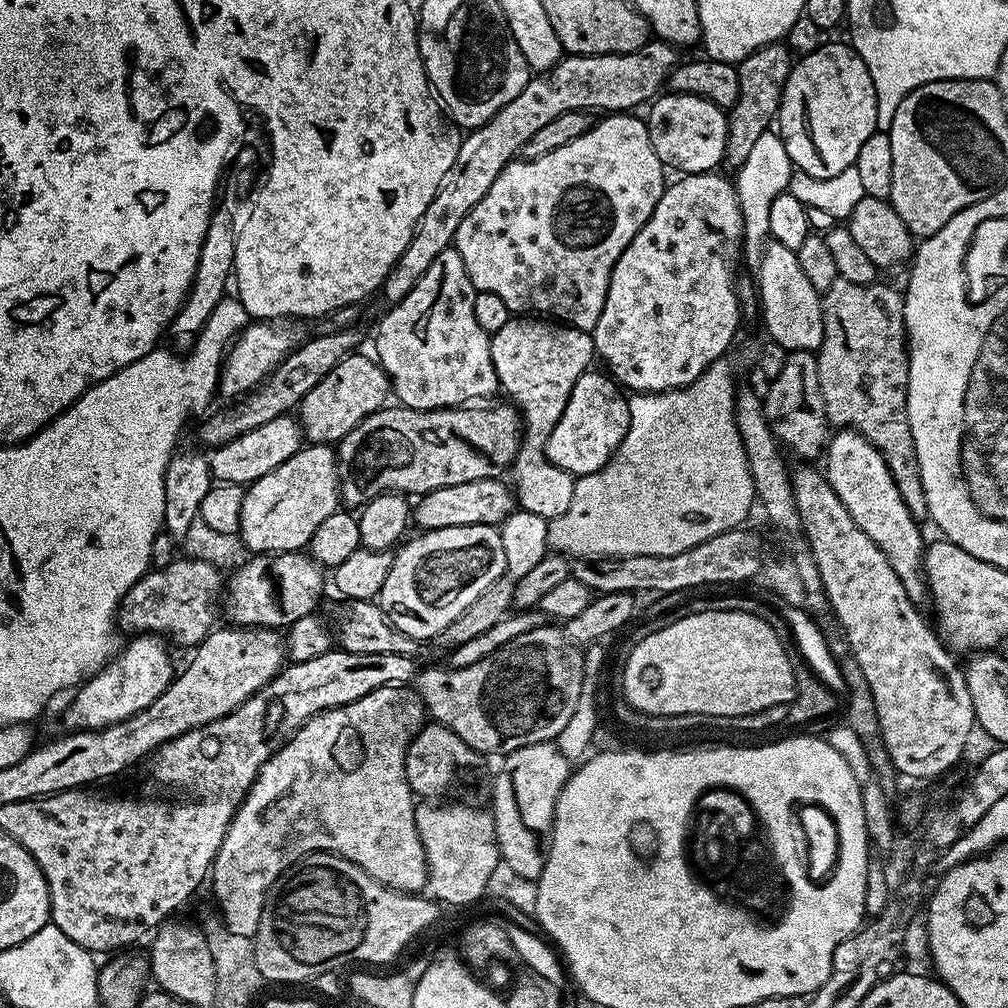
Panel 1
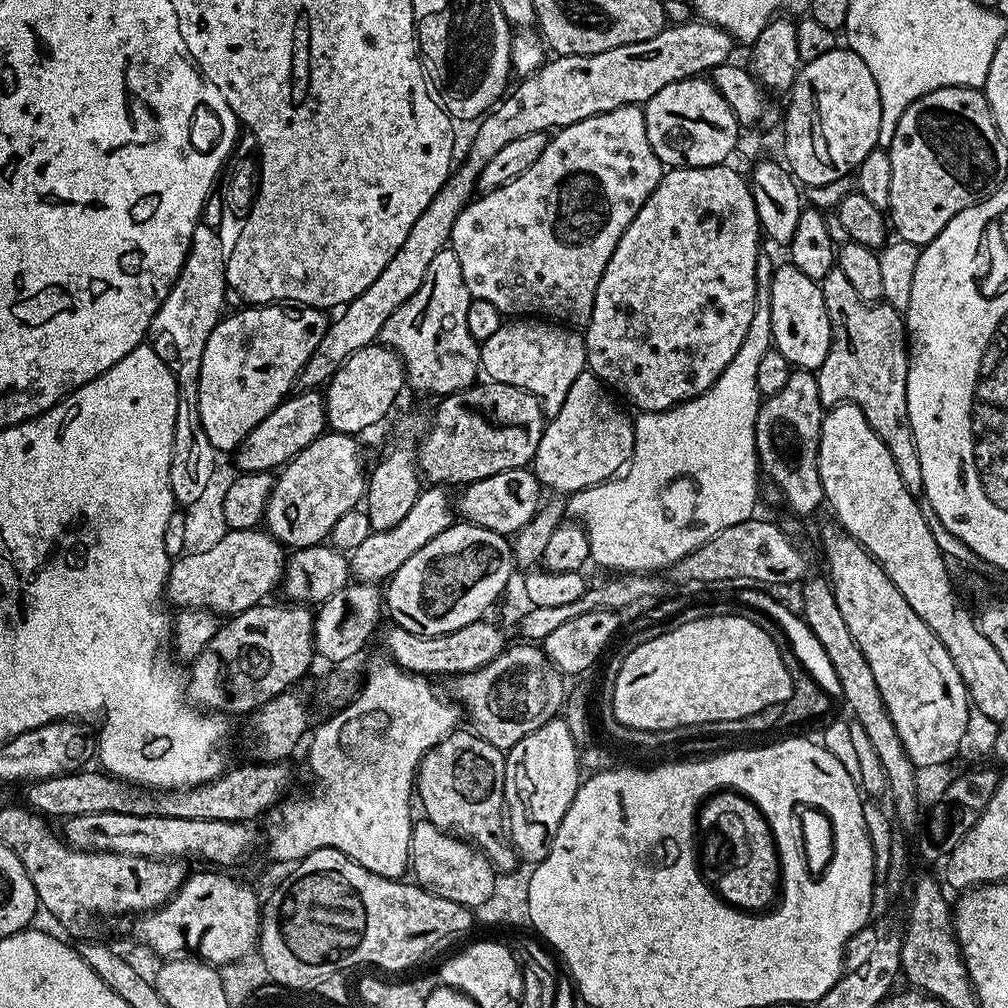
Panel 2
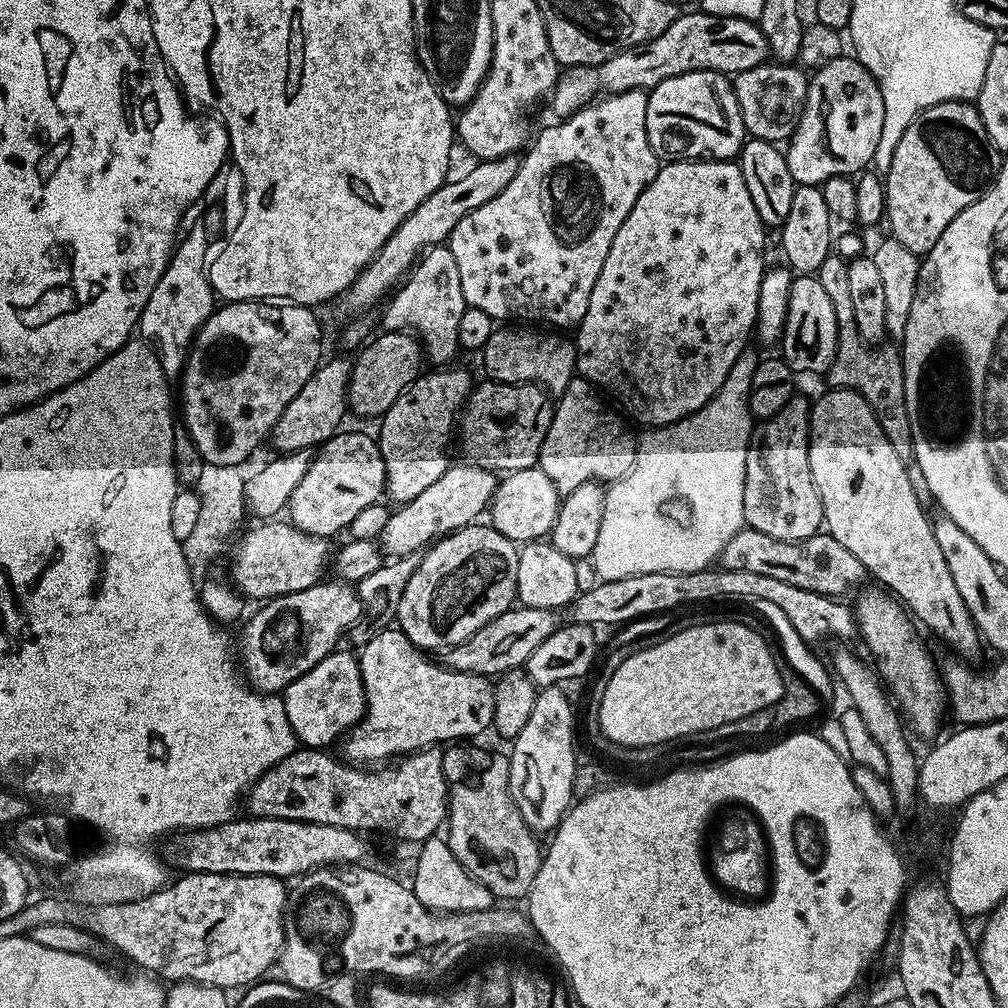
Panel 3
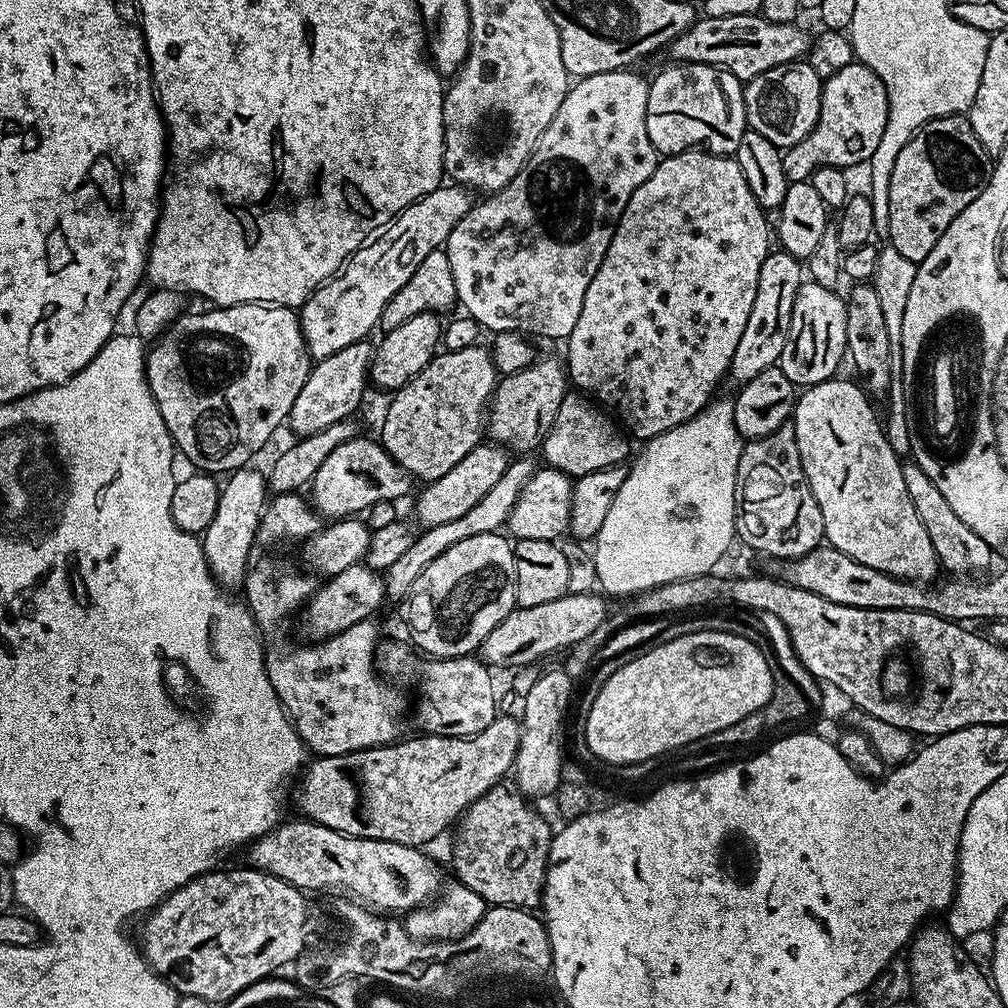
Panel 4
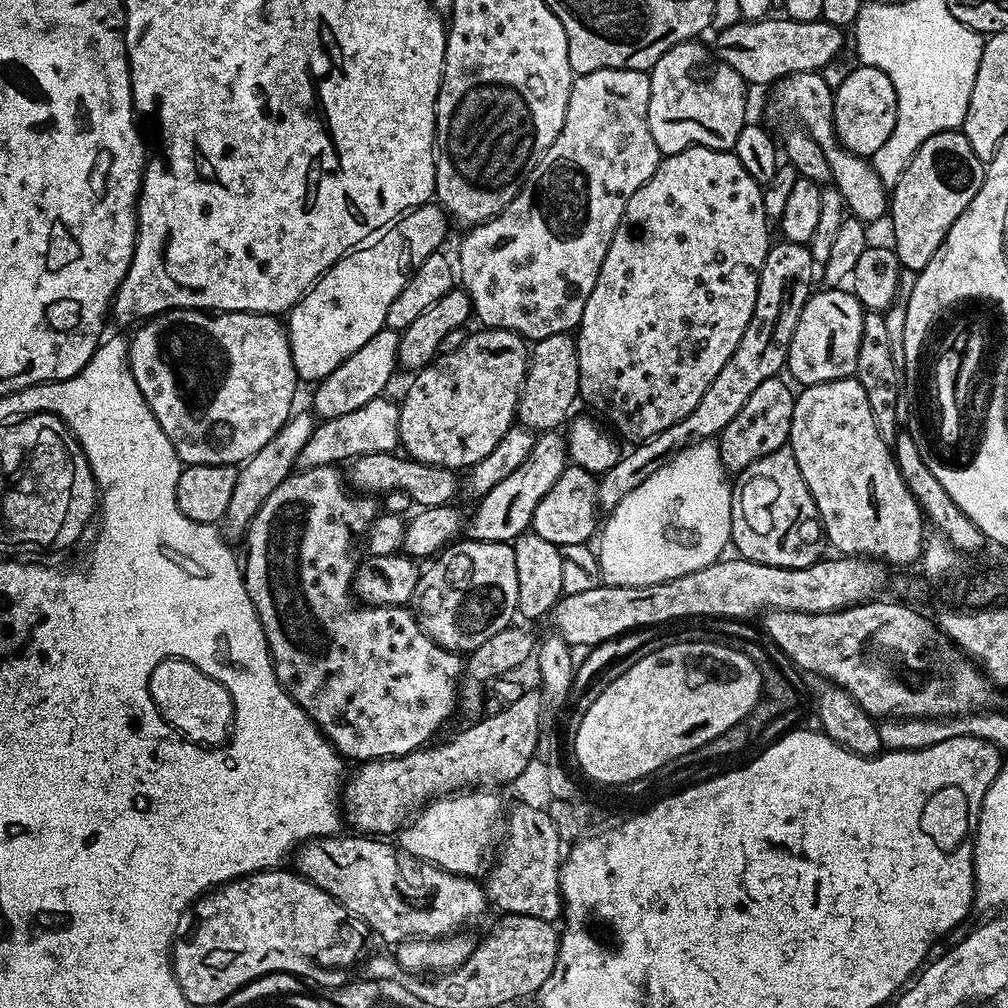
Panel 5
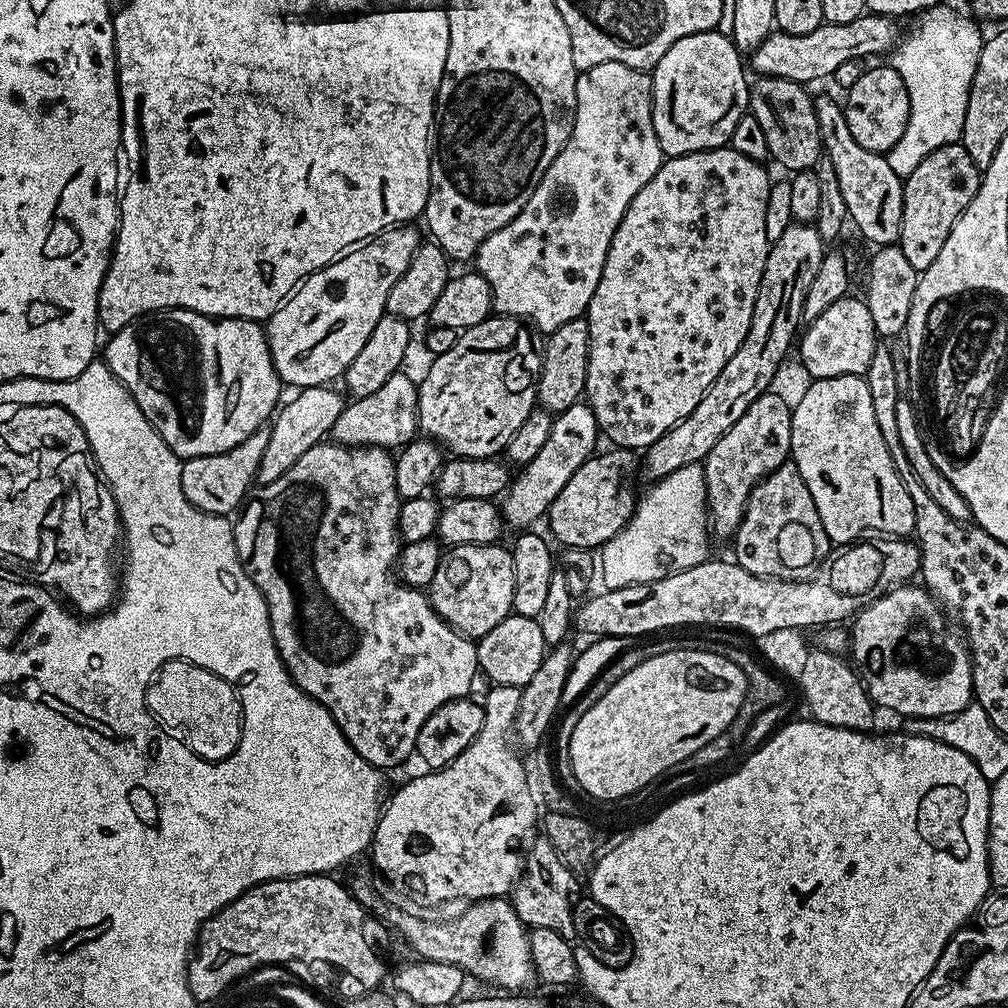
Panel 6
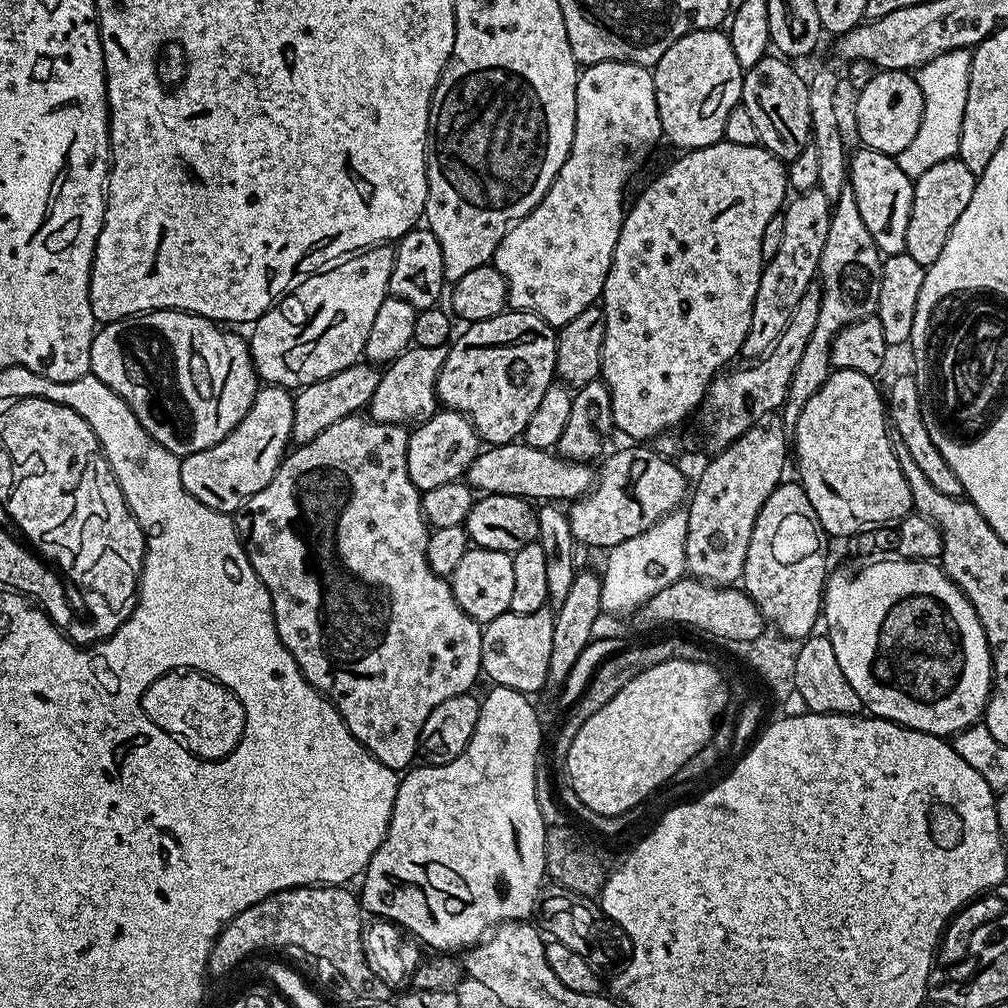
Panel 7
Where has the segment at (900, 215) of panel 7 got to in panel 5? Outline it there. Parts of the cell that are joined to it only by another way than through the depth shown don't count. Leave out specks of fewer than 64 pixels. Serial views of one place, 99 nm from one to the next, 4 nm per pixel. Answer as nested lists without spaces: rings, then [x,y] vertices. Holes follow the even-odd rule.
[[[821,71],[799,72],[784,76],[767,89],[768,112],[772,116],[793,116],[799,127],[818,142],[828,153],[828,165],[832,174],[831,183],[839,190],[847,211],[857,220],[871,222],[889,215],[890,192],[884,187],[882,178],[873,170],[865,157],[855,156],[846,150],[836,139],[834,126],[834,90],[826,84]]]

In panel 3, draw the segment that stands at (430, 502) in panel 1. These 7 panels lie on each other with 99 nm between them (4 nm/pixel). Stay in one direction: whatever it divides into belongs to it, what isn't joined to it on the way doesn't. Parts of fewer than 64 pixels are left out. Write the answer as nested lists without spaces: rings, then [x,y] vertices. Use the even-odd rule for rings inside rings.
[[[538,466],[509,472],[497,483],[491,503],[486,509],[487,519],[498,534],[513,542],[544,540],[558,518],[562,497],[555,490],[554,482]]]

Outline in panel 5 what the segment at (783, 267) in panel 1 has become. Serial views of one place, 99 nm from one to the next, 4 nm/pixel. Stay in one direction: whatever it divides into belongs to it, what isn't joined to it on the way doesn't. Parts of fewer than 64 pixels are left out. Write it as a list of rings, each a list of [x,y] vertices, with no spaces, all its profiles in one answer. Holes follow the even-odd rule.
[[[828,286],[823,290],[825,292],[813,291],[805,302],[802,314],[798,318],[798,326],[794,330],[794,338],[788,347],[786,368],[789,373],[792,371],[791,379],[796,379],[800,386],[825,384],[831,380],[847,380],[858,366],[858,344],[862,342],[862,322],[866,309],[859,298],[843,287]]]

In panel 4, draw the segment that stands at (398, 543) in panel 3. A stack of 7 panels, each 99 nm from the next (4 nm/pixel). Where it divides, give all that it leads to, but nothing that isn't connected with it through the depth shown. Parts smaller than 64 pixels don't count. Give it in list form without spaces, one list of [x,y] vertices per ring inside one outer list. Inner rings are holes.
[[[482,442],[458,466],[452,467],[449,472],[442,474],[442,478],[429,480],[423,485],[424,490],[415,497],[416,513],[415,519],[424,528],[442,526],[442,522],[454,522],[454,518],[462,518],[481,498],[486,498],[490,494],[490,489],[494,487],[494,482],[506,474],[510,463],[510,456],[501,445],[495,442]]]

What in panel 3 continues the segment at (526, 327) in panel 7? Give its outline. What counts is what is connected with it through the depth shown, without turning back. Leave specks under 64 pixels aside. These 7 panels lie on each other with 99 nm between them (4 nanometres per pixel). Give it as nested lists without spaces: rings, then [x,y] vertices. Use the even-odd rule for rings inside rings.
[[[440,366],[432,370],[436,372],[425,371],[417,376],[405,392],[398,394],[398,398],[394,398],[394,406],[390,406],[390,410],[386,410],[384,415],[379,417],[378,443],[384,463],[384,491],[393,505],[399,506],[418,498],[418,494],[422,494],[426,486],[433,484],[437,478],[442,478],[442,474],[450,467],[450,460],[447,460],[448,443],[451,440],[453,443],[458,417],[463,409],[464,401],[467,400],[474,387],[471,374],[464,368],[456,367]]]

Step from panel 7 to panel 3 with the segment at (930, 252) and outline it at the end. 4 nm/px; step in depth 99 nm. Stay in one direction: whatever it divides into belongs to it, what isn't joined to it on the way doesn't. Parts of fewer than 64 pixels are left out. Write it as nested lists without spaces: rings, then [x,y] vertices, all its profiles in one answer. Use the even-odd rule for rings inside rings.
[[[947,100],[938,102],[926,110],[922,110],[906,126],[906,134],[898,138],[898,146],[894,146],[894,158],[890,162],[884,193],[886,194],[886,224],[892,227],[890,236],[902,242],[907,250],[917,254],[926,254],[942,238],[942,230],[966,210],[978,198],[982,198],[984,191],[996,180],[1000,169],[1002,153],[990,142],[986,134],[986,126],[982,126],[980,112],[975,103],[967,100]]]

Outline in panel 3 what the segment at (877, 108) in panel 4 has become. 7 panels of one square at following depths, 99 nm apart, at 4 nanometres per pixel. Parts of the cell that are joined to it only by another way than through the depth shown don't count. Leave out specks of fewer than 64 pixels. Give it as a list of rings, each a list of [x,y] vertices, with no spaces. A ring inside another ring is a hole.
[[[848,54],[827,61],[821,68],[811,73],[806,90],[804,113],[786,144],[790,174],[796,179],[797,185],[819,186],[835,176],[851,177],[852,172],[863,173],[872,164],[874,150],[878,150],[878,138],[882,138],[883,125],[882,94],[870,70],[866,70],[864,64]]]

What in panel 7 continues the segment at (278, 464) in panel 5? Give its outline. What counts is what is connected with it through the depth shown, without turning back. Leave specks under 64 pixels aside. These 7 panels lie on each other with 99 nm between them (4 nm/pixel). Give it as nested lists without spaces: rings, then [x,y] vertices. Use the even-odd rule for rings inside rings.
[[[357,362],[330,378],[304,385],[294,396],[292,440],[297,445],[310,442],[318,438],[318,434],[322,434],[326,426],[334,426],[334,422],[347,416],[355,416],[361,410],[367,409],[374,390],[378,390],[380,378],[381,373],[371,363]]]

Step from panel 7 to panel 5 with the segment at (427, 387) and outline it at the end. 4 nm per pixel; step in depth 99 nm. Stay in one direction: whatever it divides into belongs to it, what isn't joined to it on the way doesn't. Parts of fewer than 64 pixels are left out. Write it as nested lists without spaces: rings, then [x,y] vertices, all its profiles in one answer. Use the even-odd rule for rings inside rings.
[[[379,396],[358,410],[350,410],[350,414],[338,414],[338,418],[320,420],[313,427],[310,438],[306,438],[306,446],[302,446],[302,454],[298,454],[296,459],[296,468],[340,466],[355,460],[357,456],[379,452],[395,453],[400,442],[400,406],[395,399],[388,399]]]

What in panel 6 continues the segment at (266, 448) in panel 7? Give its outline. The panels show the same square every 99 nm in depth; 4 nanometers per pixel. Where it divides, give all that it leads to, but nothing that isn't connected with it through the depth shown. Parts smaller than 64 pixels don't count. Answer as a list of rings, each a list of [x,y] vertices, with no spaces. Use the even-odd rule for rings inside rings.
[[[267,427],[260,428],[254,434],[250,434],[246,442],[238,442],[234,450],[184,460],[180,465],[182,494],[186,494],[186,498],[199,512],[209,512],[215,516],[228,516],[235,513],[245,503],[253,487],[256,471],[266,450],[268,431]],[[248,487],[250,487],[249,492]]]

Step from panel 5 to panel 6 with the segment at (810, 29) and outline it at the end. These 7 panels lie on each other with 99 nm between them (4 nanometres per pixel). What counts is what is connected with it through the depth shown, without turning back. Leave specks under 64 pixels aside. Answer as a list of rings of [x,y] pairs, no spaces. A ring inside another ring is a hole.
[[[865,14],[854,18],[854,22],[820,24],[818,30],[810,30],[810,34],[786,34],[773,30],[750,53],[750,68],[756,71],[757,77],[777,76],[805,86],[811,85],[811,80],[828,80],[837,68],[852,59],[864,60],[868,56],[880,56],[883,52],[884,55],[891,53],[898,43],[896,24],[891,16]]]

